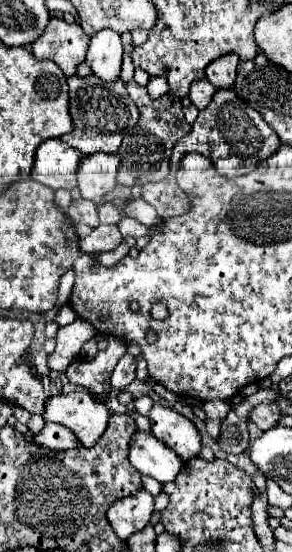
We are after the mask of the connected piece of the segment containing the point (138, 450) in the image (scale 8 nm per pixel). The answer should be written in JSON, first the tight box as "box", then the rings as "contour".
{"box":[128,430,180,484],"contour":[[[136,430],[128,446],[130,464],[146,476],[156,478],[160,484],[172,482],[176,472],[180,472],[180,456],[164,446],[152,432]]]}

